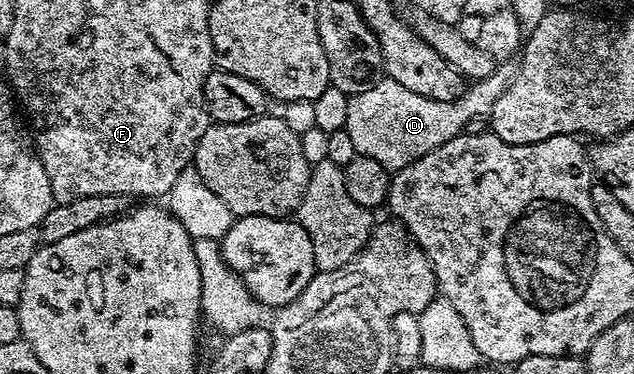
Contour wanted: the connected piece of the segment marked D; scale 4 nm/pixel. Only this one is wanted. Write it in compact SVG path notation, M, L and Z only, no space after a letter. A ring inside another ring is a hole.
M382 78L371 90L349 97L344 130L349 132L357 154L375 158L375 162L390 170L405 168L451 138L462 135L472 119L492 117L497 96L491 94L481 100L481 88L480 83L473 82L457 100L433 101L398 82Z

